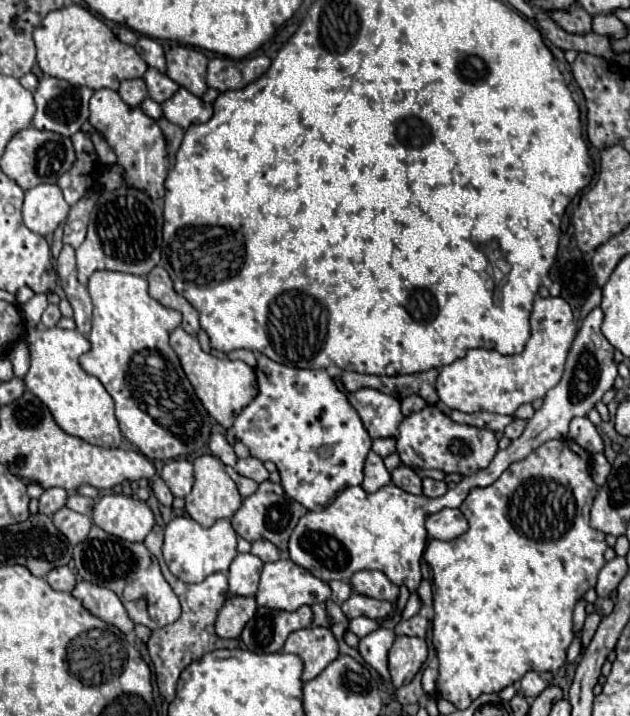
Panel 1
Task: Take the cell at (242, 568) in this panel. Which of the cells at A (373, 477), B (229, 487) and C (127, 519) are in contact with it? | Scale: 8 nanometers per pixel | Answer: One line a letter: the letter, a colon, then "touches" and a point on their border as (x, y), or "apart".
A: apart
B: apart
C: apart

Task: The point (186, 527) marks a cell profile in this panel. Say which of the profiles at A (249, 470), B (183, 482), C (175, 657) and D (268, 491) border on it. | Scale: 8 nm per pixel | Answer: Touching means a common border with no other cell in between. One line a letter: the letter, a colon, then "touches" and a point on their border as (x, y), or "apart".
A: apart
B: apart
C: touches (176, 576)
D: touches (233, 528)

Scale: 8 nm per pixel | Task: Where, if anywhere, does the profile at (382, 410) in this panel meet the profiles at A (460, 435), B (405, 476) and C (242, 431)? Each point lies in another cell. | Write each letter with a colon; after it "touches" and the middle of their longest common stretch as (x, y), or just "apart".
A: touches (398, 427)
B: apart
C: touches (359, 416)

